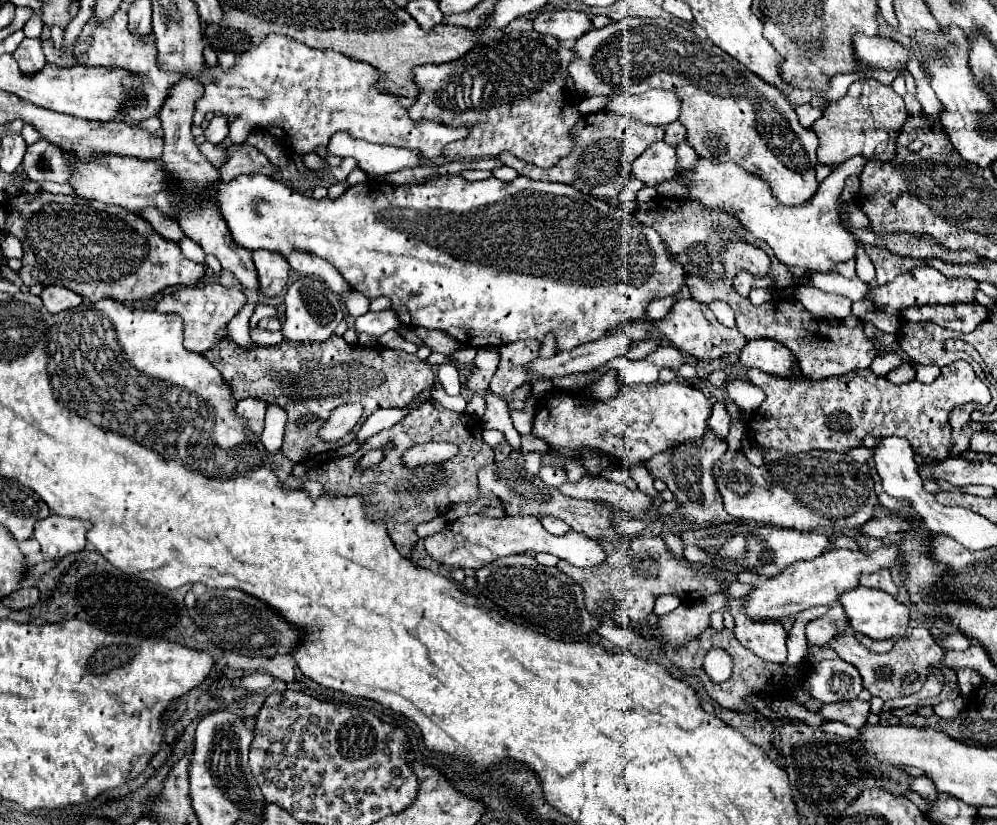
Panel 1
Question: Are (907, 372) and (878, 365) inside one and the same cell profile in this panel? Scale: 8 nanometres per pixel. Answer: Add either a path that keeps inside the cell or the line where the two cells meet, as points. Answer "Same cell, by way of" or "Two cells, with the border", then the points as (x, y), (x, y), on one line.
Two cells, with the border (886, 377), (893, 369), (896, 369), (897, 367), (900, 367), (901, 365), (904, 365), (906, 363)

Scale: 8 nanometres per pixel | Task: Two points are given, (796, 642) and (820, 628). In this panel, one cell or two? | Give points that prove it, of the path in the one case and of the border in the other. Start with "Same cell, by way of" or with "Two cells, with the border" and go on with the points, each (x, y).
Two cells, with the border (808, 646), (805, 635), (805, 627), (811, 621), (821, 618), (822, 616), (824, 616), (825, 613), (828, 613), (829, 606)

